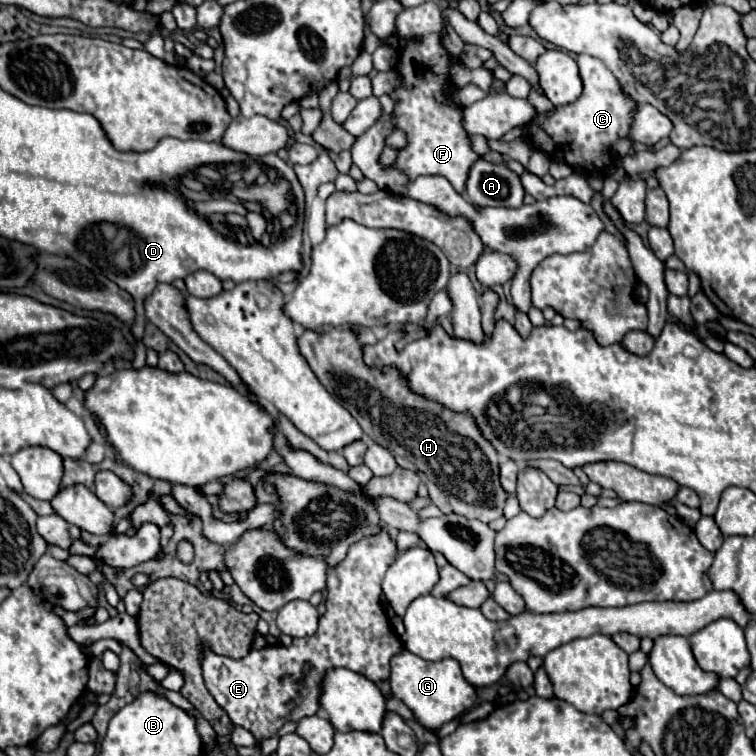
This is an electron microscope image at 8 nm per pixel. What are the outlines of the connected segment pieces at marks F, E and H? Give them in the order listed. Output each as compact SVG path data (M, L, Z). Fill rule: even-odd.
M422 3L412 9L404 9L396 21L396 35L412 39L404 49L400 49L400 63L396 73L402 77L402 87L392 91L396 99L398 127L408 135L408 147L400 149L398 161L394 163L410 179L418 175L442 175L446 177L458 193L464 193L464 181L470 165L478 159L472 151L468 133L460 125L460 107L448 97L452 83L448 79L450 55L440 43L442 19L440 7L436 3Z
M384 525L380 535L358 541L346 559L328 573L326 613L312 637L294 639L286 645L266 645L250 651L240 661L204 651L204 681L216 703L226 711L232 727L244 727L256 737L256 747L264 737L276 735L284 721L300 721L320 709L320 677L328 669L358 669L370 681L388 681L390 659L404 651L384 609L380 607L380 583L388 565L396 557L396 543Z
M326 327L322 333L304 331L298 347L326 391L356 417L360 429L372 441L394 455L400 467L414 471L422 479L432 503L442 513L458 513L484 523L502 517L508 495L498 479L498 453L494 445L476 429L476 421L468 413L452 413L452 409L444 409L438 401L416 397L404 385L404 377L396 369L388 369L388 365L384 369L364 365L360 347L368 335L374 335L368 327L360 327L358 333Z

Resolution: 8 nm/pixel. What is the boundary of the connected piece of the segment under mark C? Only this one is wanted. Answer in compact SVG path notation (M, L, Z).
M578 55L578 69L582 77L584 91L582 95L568 105L554 107L548 113L536 113L536 121L532 125L522 125L526 131L528 143L546 153L554 161L568 161L574 171L584 171L588 175L606 175L614 169L612 147L618 139L628 137L628 129L632 125L632 113L636 111L636 101L616 81L614 73L606 69L606 65L590 55Z

